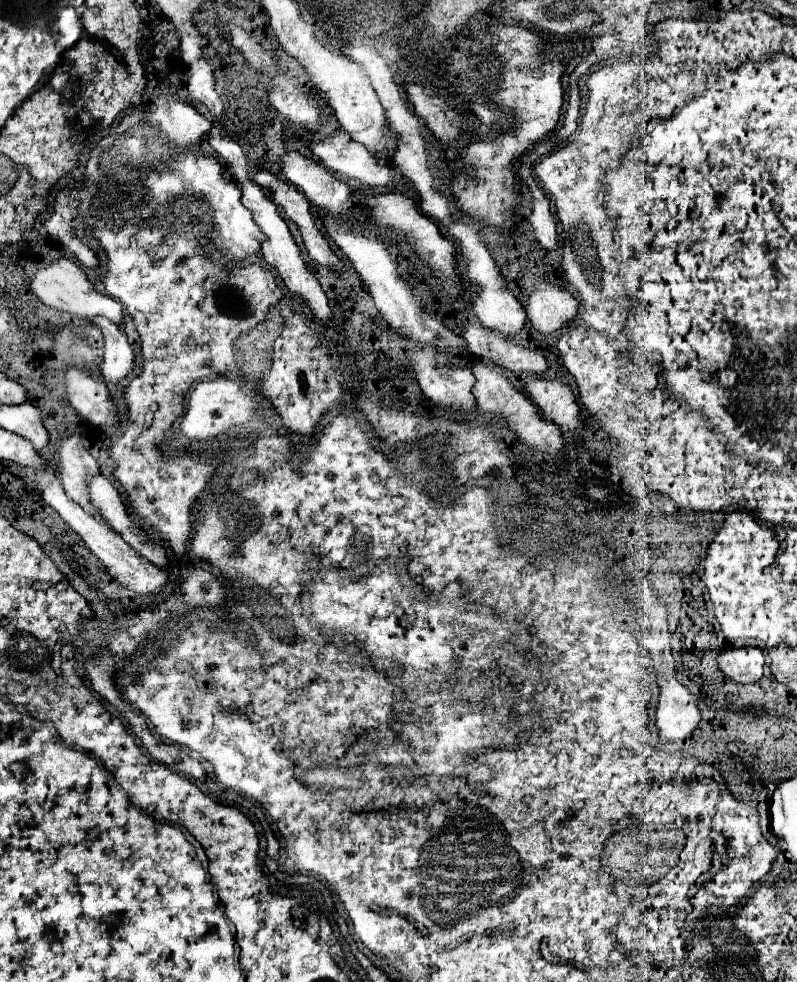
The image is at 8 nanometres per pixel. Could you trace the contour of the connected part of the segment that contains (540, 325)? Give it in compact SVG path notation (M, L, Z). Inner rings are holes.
M539 284L537 292L529 296L525 310L535 330L541 334L551 334L577 316L577 300L565 290Z

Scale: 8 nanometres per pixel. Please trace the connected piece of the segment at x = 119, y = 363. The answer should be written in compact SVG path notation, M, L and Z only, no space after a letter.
M101 316L93 318L91 322L97 324L105 336L105 356L103 356L103 362L99 364L101 376L107 382L119 384L133 372L133 366L135 366L135 356L127 342L127 336L117 328L117 324Z

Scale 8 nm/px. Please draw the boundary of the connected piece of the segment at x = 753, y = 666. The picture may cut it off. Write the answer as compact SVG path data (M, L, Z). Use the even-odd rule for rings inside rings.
M737 648L719 654L719 668L739 684L759 682L763 676L763 652L759 648Z

